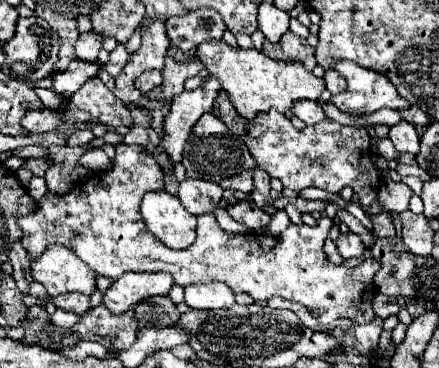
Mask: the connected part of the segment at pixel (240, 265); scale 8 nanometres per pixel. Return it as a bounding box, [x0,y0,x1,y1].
[19,147,379,325]

